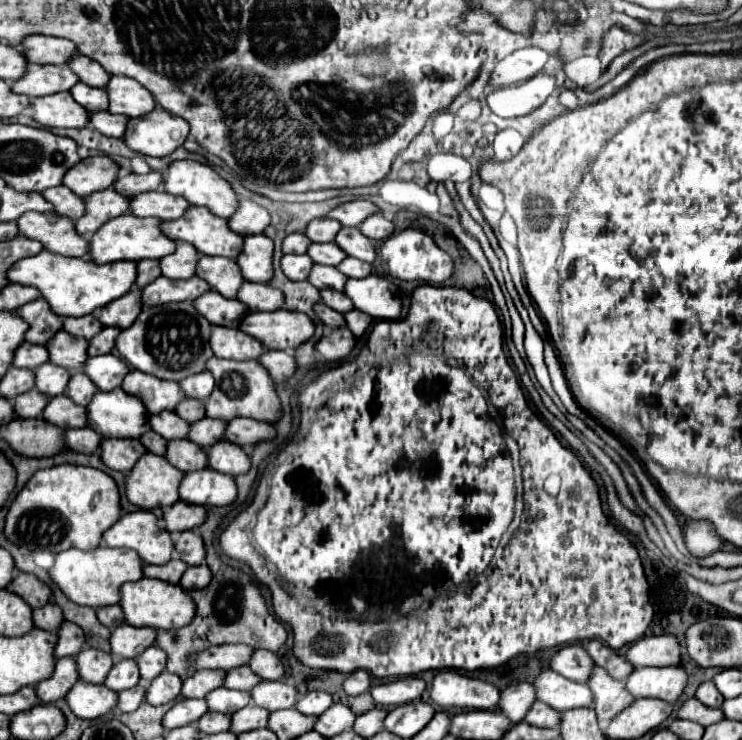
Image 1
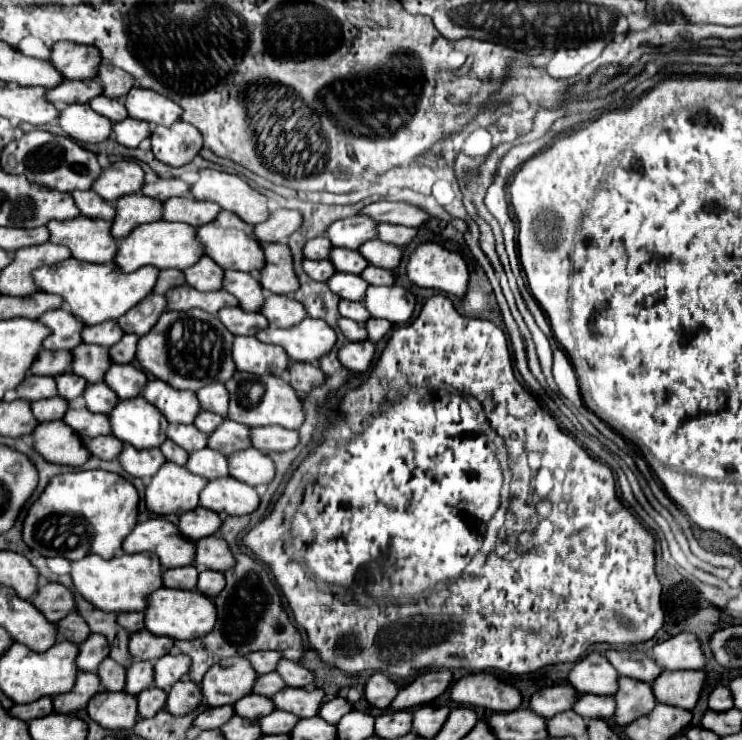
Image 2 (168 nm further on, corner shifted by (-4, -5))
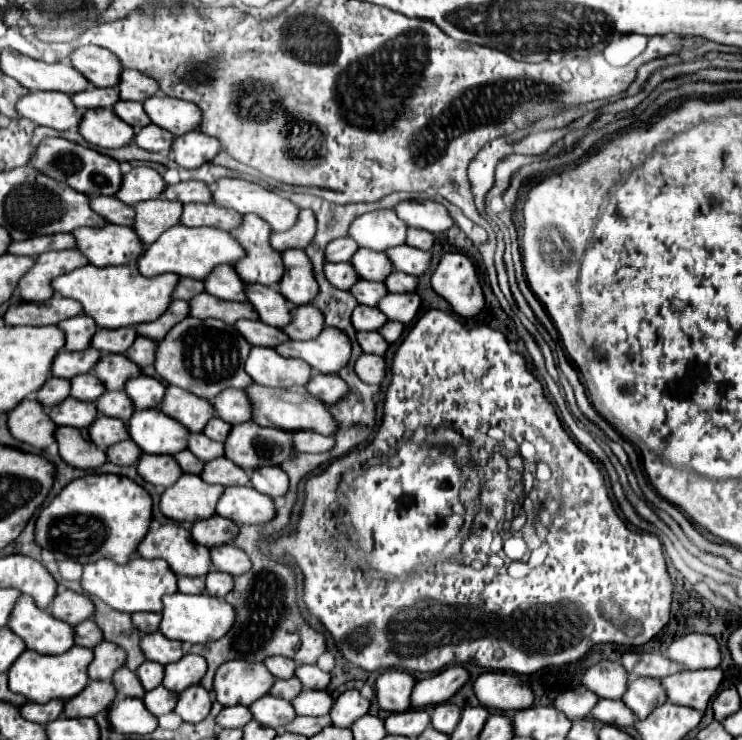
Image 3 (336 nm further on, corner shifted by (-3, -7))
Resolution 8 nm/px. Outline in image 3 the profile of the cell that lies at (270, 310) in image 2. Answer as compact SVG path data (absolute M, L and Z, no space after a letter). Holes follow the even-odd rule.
M302 305L292 311L292 323L284 327L290 339L312 339L324 329L324 315L314 305Z

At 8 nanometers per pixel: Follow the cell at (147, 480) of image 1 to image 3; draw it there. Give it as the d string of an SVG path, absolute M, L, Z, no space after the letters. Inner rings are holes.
M184 473L162 493L160 509L174 521L200 521L216 513L216 501L224 493L222 485L210 485L198 475Z

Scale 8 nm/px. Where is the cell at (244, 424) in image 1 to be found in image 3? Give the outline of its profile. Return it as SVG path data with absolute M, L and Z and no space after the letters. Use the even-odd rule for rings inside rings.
M296 431L292 433L292 437L294 437L294 447L300 453L324 453L336 445L334 437L324 437L312 431Z

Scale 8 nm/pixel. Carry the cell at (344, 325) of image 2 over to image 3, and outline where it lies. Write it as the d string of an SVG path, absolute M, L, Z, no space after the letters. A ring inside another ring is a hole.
M358 331L358 343L362 345L364 353L374 353L374 355L384 355L388 349L388 343L378 331Z

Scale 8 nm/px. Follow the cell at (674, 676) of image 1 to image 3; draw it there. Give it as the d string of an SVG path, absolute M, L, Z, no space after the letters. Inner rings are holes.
M716 667L716 669L676 673L662 679L662 685L666 689L668 701L704 711L710 697L718 691L722 679L724 679L724 671Z

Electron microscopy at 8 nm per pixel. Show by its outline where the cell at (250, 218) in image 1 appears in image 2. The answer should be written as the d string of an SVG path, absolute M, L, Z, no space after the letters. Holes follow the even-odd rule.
M273 209L269 211L269 219L253 227L255 237L261 243L277 243L287 239L301 225L301 213L289 209Z

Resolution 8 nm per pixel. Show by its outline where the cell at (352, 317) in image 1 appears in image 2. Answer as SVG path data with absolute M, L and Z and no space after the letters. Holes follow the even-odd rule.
M371 317L371 319L367 319L365 321L365 329L367 329L367 339L369 341L373 341L373 343L377 343L381 337L385 337L387 333L389 333L389 329L391 329L393 325L389 323L389 321L385 321L385 319L375 319L375 317Z

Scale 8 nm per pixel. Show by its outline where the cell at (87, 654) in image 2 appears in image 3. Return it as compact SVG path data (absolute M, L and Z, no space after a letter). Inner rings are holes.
M104 641L94 649L94 661L88 667L88 675L96 681L110 681L118 667L124 667L124 649Z

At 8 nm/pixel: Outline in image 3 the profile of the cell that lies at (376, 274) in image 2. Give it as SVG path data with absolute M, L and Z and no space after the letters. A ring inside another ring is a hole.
M394 271L384 283L386 283L386 287L388 287L390 293L412 293L418 287L418 277Z

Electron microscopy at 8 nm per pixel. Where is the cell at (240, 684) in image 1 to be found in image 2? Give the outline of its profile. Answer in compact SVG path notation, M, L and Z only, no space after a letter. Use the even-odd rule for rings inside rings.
M271 671L271 673L265 673L265 675L259 675L257 677L257 683L253 683L253 691L255 695L265 695L265 697L271 697L273 693L277 693L281 687L285 687L283 679Z

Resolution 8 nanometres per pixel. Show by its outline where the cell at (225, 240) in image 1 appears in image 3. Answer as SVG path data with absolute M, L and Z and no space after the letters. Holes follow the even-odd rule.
M244 215L242 225L232 231L232 237L236 237L246 251L246 257L234 265L244 283L280 283L280 277L284 275L284 261L280 261L280 253L268 245L270 233L270 225L258 215Z

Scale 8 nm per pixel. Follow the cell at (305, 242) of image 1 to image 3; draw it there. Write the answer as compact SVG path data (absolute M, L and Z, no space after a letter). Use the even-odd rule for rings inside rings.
M350 237L334 239L326 247L326 259L328 261L350 261L356 251L358 251L358 245Z

